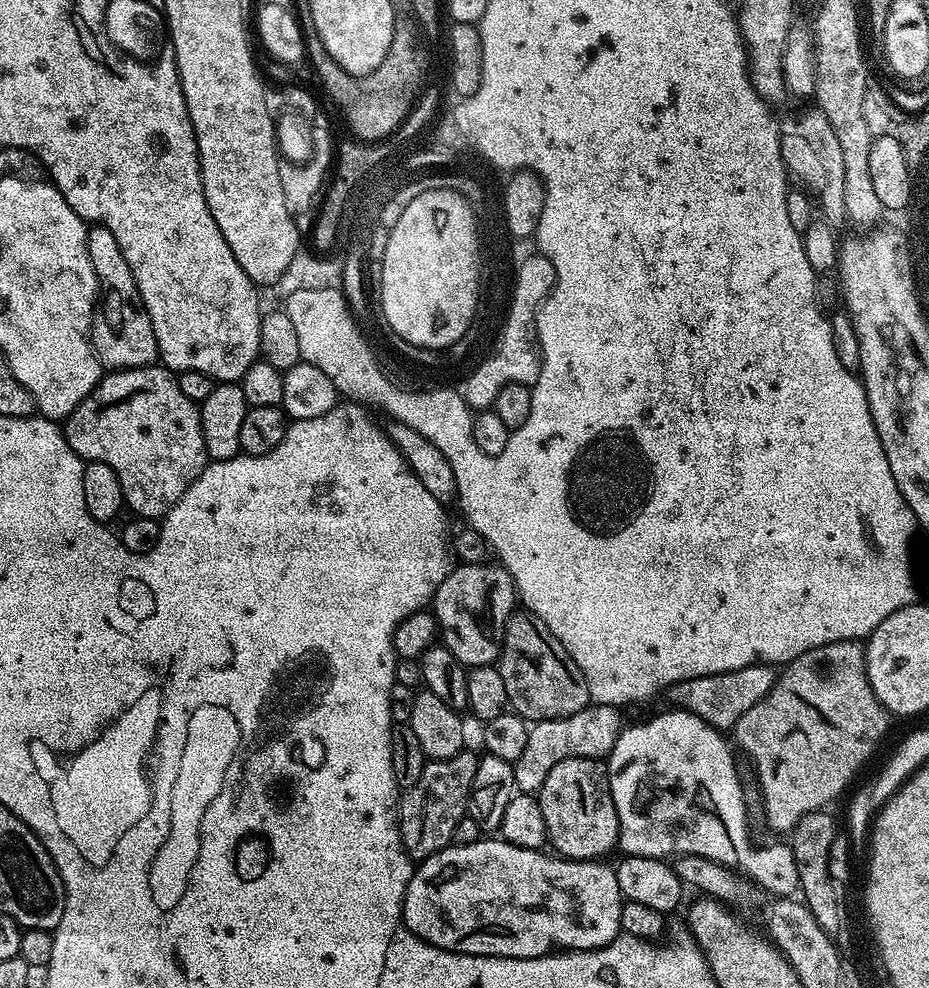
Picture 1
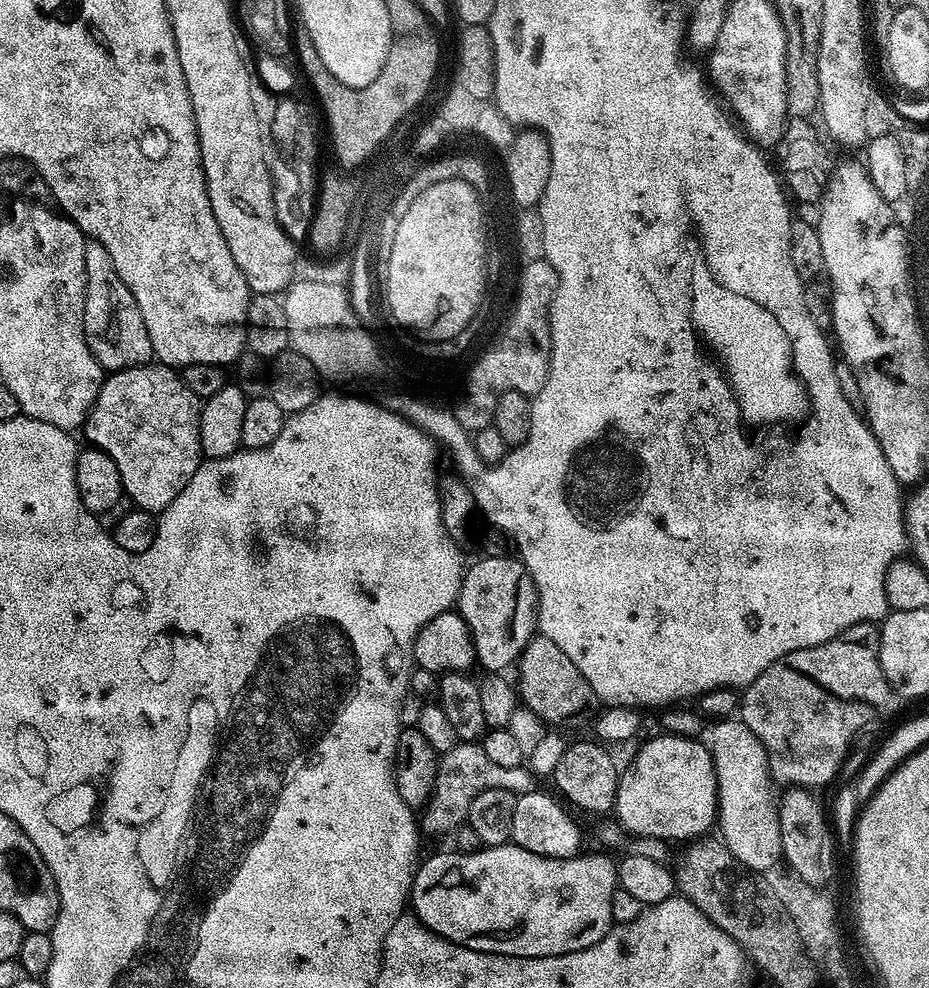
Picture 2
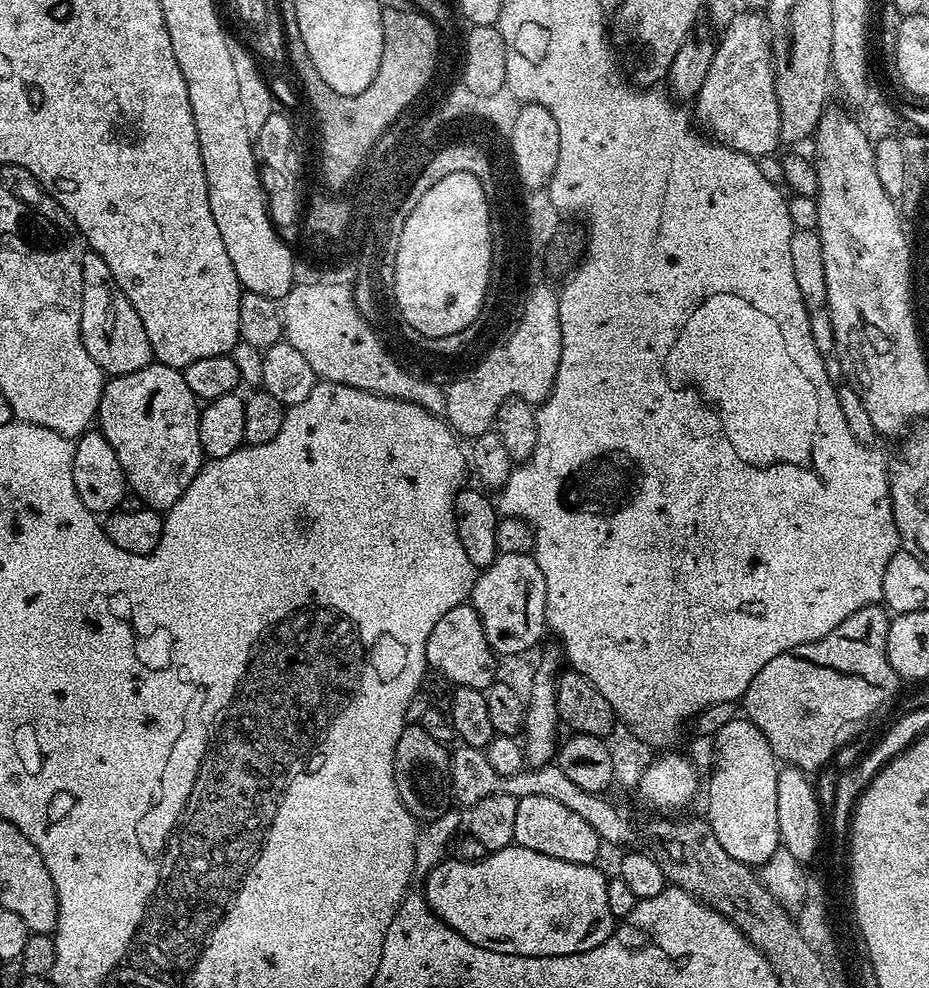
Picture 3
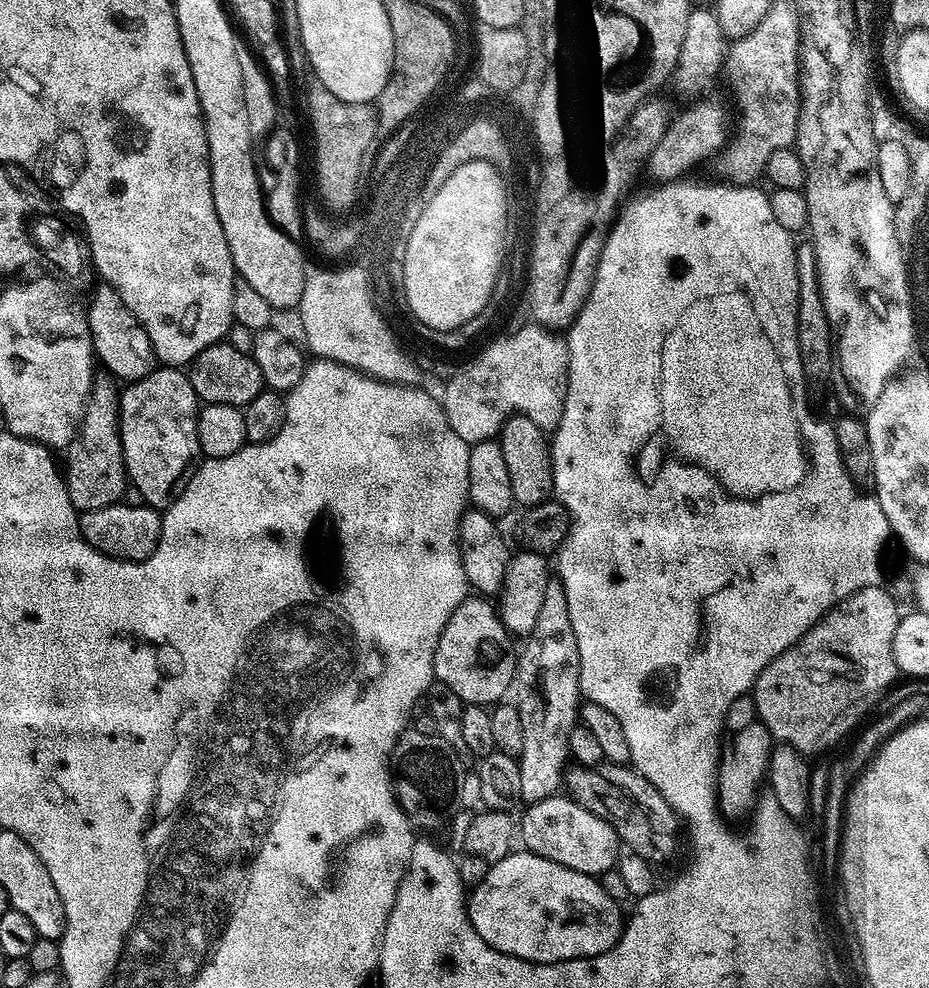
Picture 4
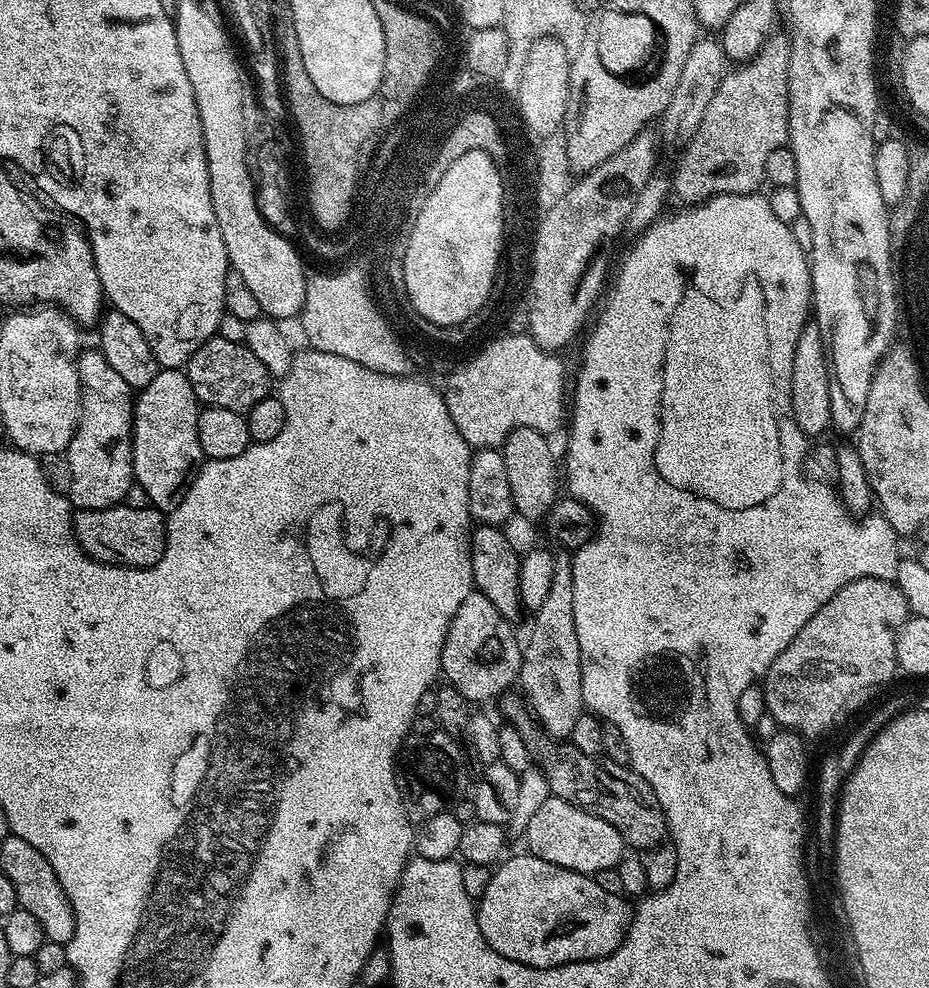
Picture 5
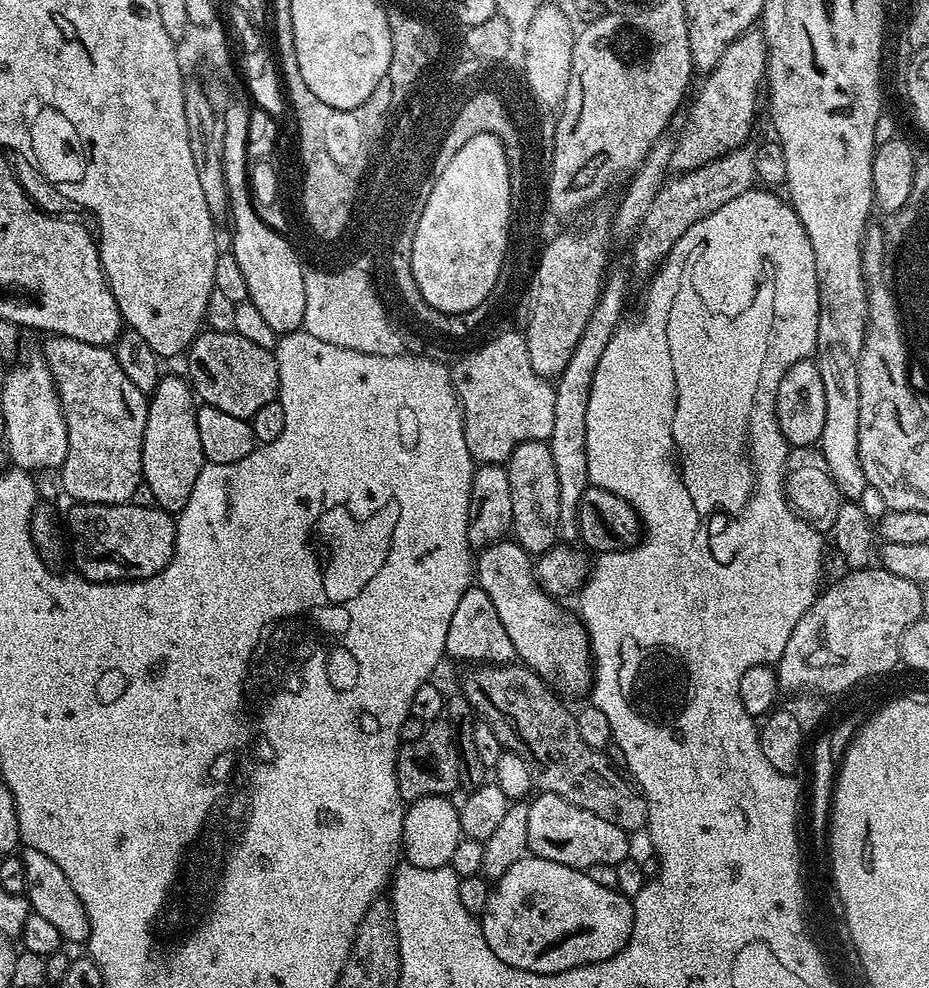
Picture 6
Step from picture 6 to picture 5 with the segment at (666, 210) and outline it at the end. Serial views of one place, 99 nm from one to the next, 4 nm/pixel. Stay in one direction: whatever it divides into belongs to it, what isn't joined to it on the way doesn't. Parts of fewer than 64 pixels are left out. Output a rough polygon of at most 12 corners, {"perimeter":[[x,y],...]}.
{"perimeter":[[792,46],[724,73],[670,174],[695,206],[751,196],[788,144]]}

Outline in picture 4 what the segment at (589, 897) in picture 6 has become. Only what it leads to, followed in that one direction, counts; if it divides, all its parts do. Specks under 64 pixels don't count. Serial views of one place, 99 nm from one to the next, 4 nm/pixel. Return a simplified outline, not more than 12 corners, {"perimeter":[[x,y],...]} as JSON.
{"perimeter":[[513,850],[468,921],[535,964],[610,950],[621,905],[597,877]]}

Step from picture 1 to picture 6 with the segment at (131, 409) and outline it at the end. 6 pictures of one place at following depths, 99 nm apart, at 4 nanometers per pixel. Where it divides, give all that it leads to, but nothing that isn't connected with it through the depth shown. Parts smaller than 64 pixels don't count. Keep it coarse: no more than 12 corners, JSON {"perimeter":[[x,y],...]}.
{"perimeter":[[161,375],[143,483],[180,513],[206,463],[191,383]]}

